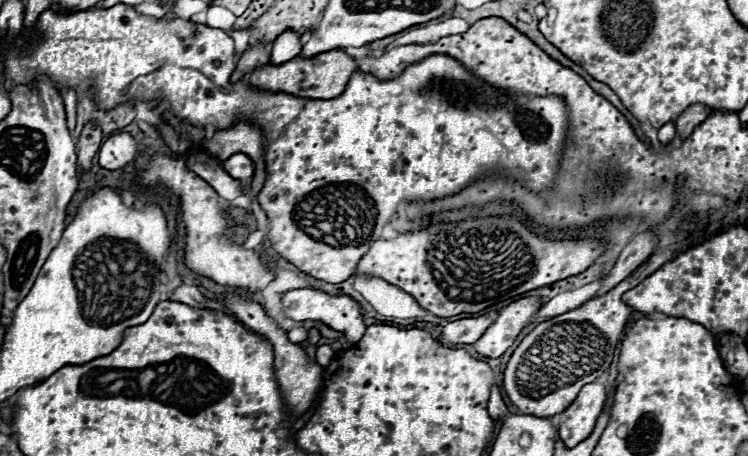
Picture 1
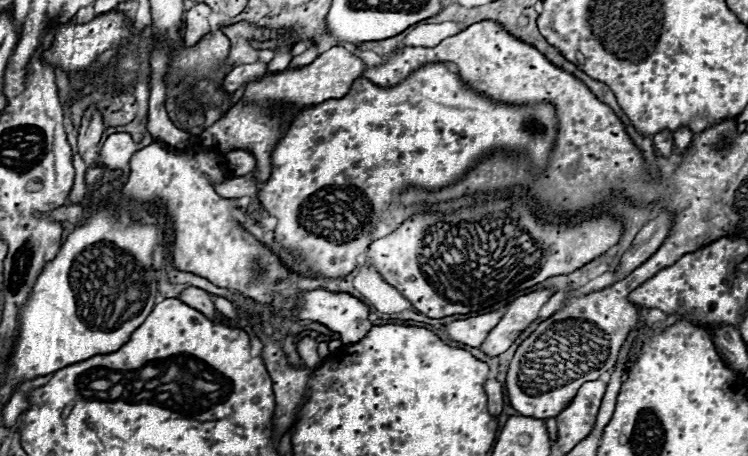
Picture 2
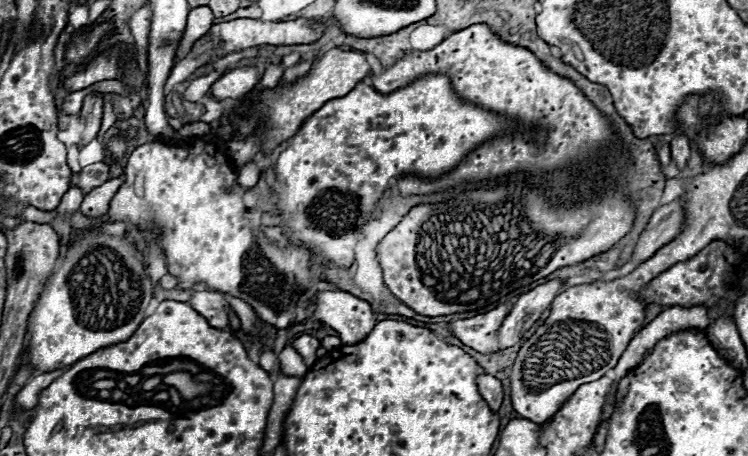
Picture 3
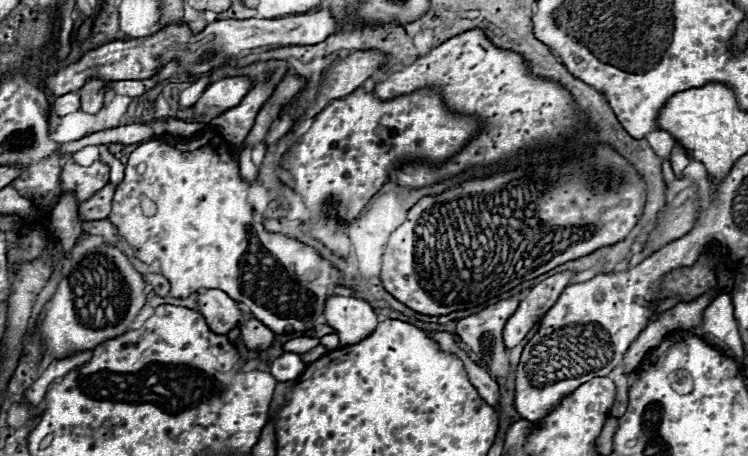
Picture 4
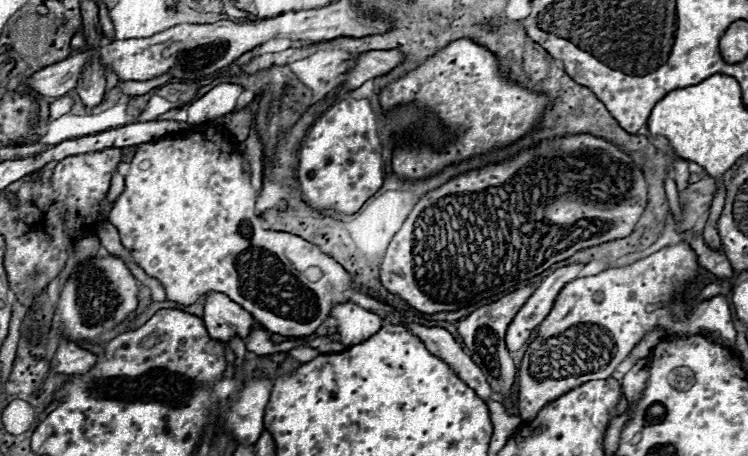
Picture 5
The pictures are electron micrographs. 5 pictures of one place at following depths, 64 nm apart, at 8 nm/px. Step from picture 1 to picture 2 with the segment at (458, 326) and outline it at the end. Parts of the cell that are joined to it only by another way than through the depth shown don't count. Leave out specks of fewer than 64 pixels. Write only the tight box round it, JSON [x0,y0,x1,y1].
[446,310,504,348]

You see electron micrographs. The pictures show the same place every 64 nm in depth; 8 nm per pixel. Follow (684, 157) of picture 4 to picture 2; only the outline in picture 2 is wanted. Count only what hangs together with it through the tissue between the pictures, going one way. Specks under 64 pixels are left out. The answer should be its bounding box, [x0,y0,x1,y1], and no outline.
[674,126,692,152]

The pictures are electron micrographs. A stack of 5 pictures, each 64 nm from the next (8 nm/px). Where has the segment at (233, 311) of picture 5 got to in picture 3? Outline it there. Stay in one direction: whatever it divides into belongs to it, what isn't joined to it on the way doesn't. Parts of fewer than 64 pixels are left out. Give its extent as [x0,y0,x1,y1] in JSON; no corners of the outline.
[188,290,228,328]

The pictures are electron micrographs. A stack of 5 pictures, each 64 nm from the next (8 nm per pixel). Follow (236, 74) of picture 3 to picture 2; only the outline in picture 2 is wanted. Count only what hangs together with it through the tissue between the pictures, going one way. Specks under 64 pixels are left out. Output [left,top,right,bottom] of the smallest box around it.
[222,62,266,92]

